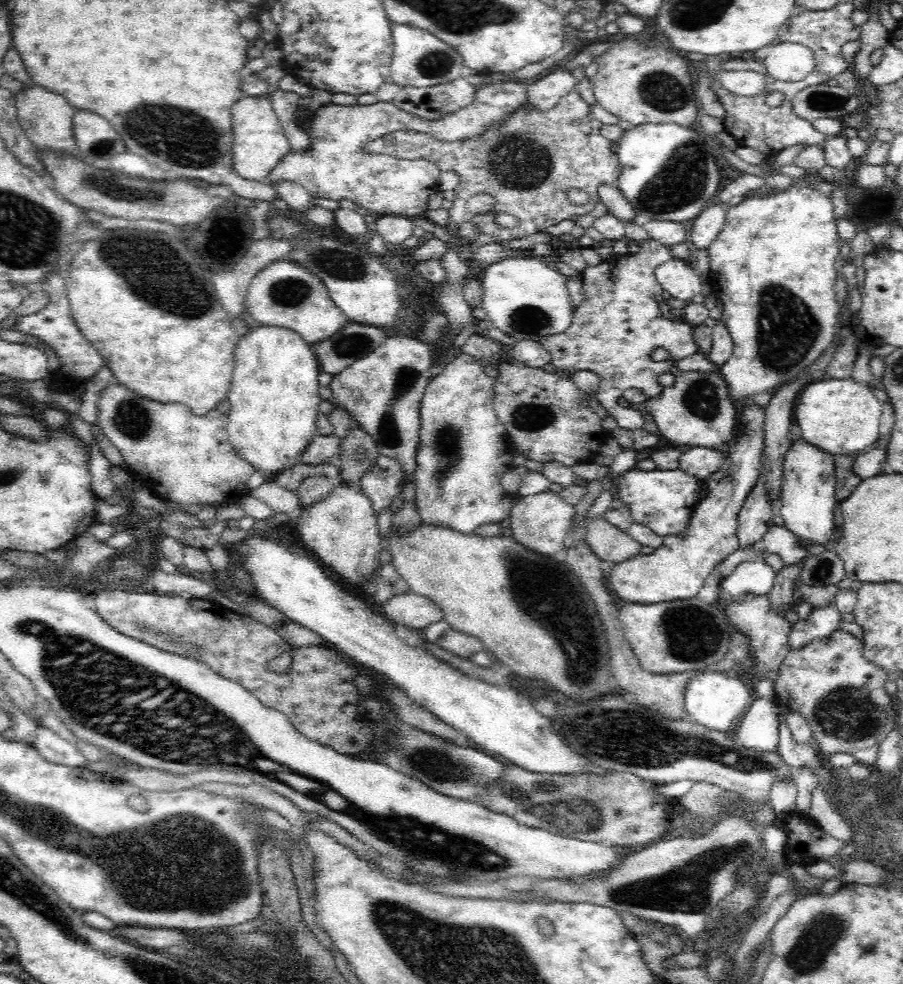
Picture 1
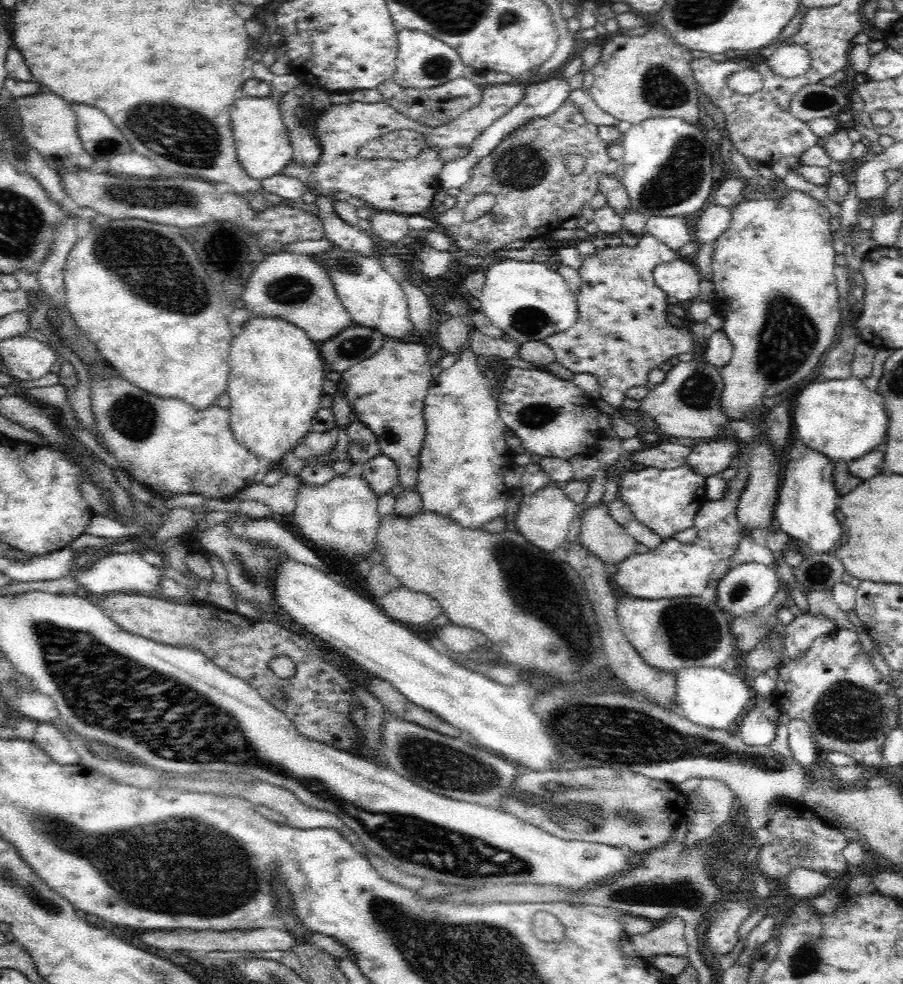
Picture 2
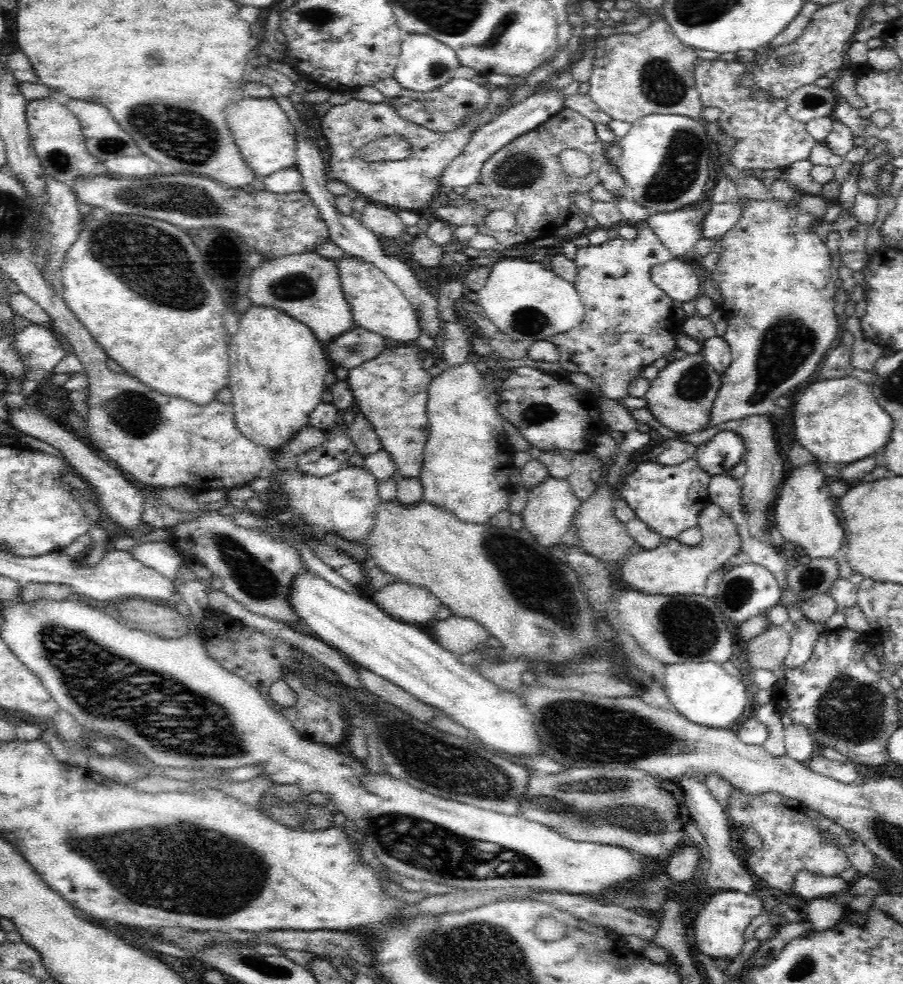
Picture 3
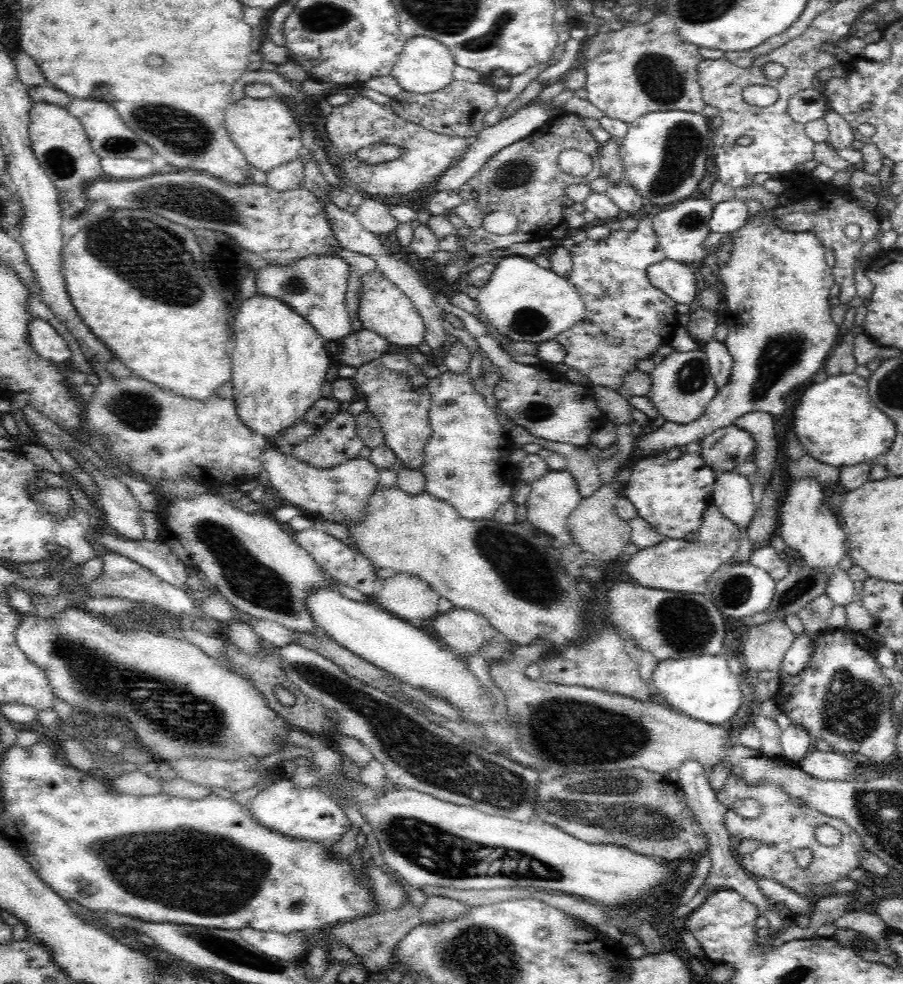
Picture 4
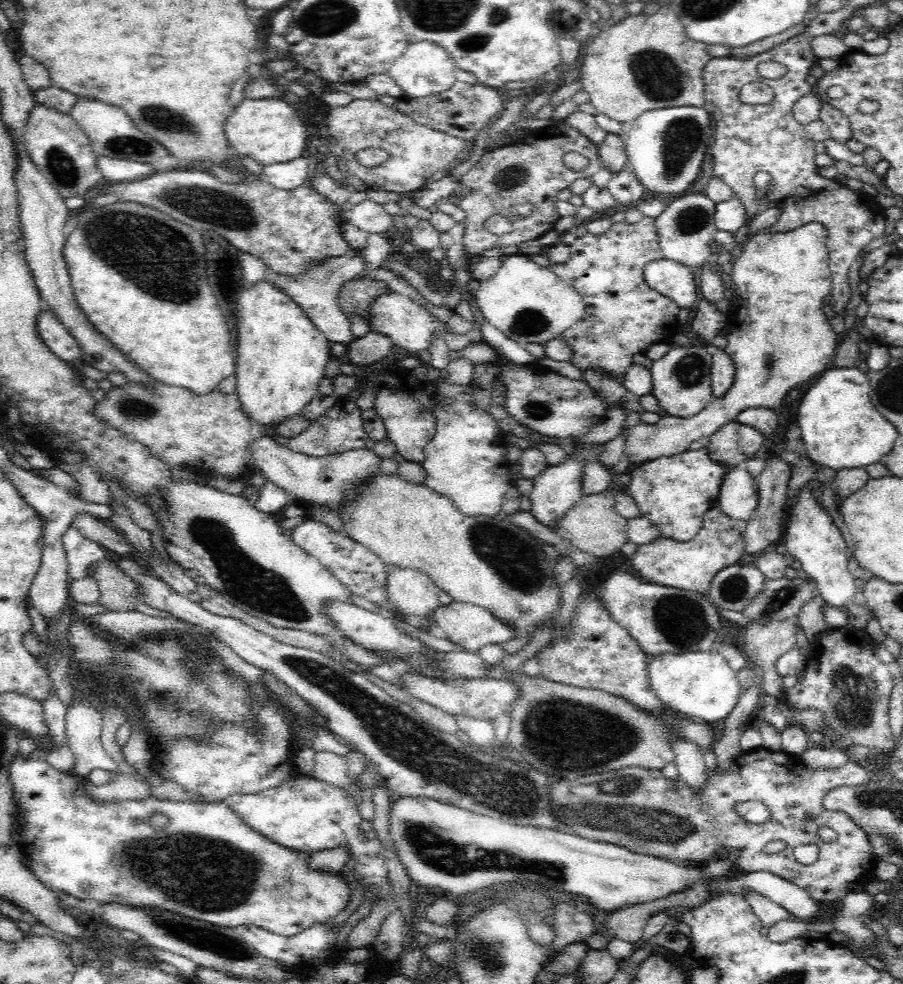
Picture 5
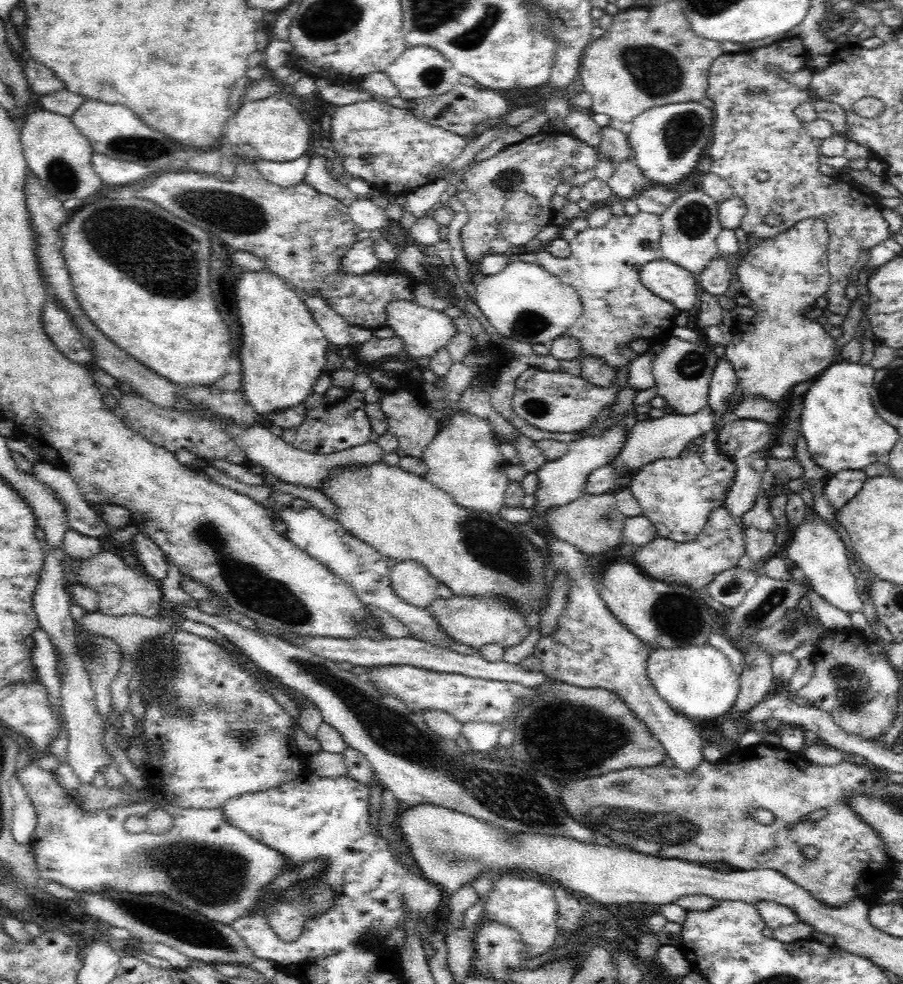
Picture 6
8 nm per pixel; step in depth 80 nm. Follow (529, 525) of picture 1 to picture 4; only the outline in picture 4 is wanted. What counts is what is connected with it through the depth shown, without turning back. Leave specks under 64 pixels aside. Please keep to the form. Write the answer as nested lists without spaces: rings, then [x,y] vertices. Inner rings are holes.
[[[568,469],[550,470],[531,484],[531,492],[526,502],[527,522],[542,534],[558,539],[568,532],[566,527],[568,516],[582,499],[582,495],[578,493],[578,483]]]

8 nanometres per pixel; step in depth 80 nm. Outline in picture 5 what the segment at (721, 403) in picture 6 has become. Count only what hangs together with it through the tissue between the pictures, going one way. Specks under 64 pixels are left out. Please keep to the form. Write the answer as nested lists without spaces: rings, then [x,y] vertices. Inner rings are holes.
[[[712,344],[707,346],[712,355],[711,389],[713,398],[720,398],[732,388],[735,376],[734,361],[725,350],[718,349]]]

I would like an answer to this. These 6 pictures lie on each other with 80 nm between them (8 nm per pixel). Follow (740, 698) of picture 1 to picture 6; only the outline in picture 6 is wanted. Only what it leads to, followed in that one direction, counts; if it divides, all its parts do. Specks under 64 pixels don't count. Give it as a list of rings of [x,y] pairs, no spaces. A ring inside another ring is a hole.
[[[708,643],[684,648],[651,647],[647,675],[662,699],[693,720],[730,716],[739,693],[739,675],[726,655]]]

